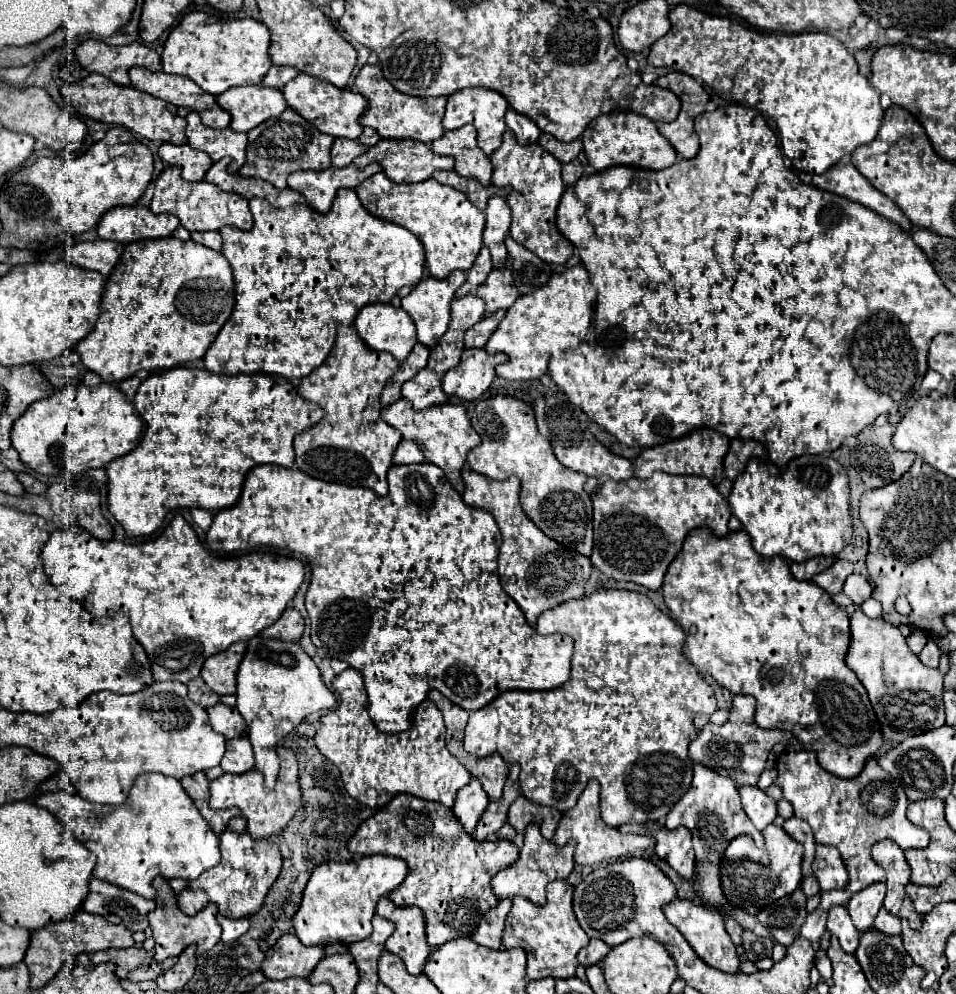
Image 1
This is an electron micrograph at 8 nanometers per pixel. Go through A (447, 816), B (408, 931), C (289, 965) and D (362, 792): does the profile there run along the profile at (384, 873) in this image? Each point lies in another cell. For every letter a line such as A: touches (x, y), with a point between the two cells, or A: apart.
A: touches (394, 856)
B: touches (377, 902)
C: touches (307, 944)
D: apart

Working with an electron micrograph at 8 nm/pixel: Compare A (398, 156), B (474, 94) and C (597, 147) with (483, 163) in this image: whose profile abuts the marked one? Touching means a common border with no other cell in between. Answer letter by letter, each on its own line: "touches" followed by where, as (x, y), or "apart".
A: touches (443, 155)
B: touches (476, 136)
C: apart

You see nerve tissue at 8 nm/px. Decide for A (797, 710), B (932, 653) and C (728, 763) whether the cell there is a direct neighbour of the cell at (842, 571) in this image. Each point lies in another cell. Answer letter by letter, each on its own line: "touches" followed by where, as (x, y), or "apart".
A: touches (821, 588)
B: apart
C: apart

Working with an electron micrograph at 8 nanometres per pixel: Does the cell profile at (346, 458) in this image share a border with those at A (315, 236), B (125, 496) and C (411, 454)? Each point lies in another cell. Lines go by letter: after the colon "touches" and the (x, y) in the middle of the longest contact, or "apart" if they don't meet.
A: touches (328, 353)
B: touches (307, 428)
C: touches (395, 450)

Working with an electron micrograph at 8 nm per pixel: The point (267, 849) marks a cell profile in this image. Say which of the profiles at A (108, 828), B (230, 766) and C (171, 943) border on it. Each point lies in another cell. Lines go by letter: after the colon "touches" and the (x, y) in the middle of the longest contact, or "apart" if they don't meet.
A: touches (214, 865)
B: apart
C: touches (182, 910)

